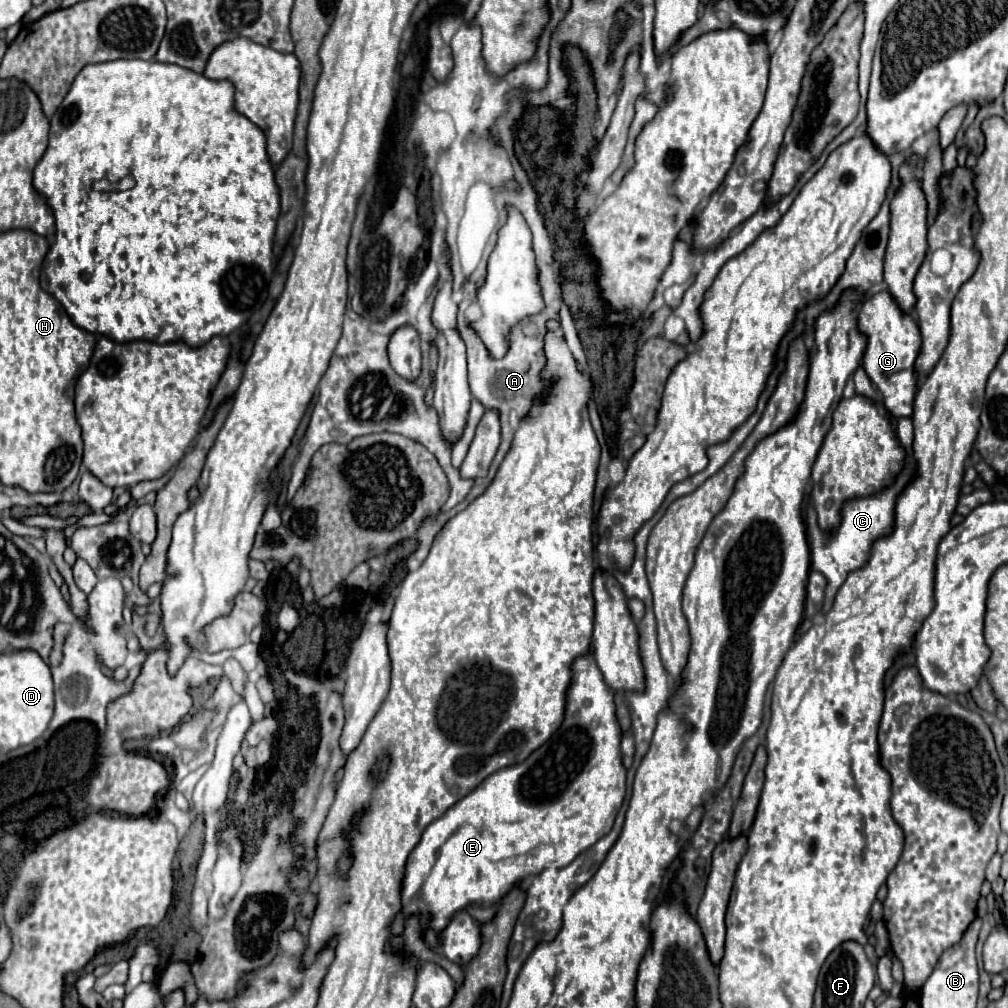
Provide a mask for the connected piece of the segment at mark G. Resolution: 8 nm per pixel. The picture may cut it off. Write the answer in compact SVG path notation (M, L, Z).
M879 291L869 295L865 303L861 303L861 307L857 309L857 327L861 327L861 335L865 335L867 339L863 367L869 379L881 391L885 409L891 413L893 419L911 417L917 389L917 375L913 363L917 351L921 349L921 335L915 317L903 311L889 291Z

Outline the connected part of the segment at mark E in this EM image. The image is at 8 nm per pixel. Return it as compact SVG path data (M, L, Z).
M593 649L571 665L565 717L557 733L533 751L523 763L505 767L485 779L465 799L457 801L445 815L435 819L409 855L403 879L403 911L417 913L421 927L431 913L431 927L441 931L453 913L469 903L497 903L513 883L537 875L545 867L565 867L597 839L605 837L625 799L625 775L621 753L621 727L615 713L615 697L603 681L593 659Z

